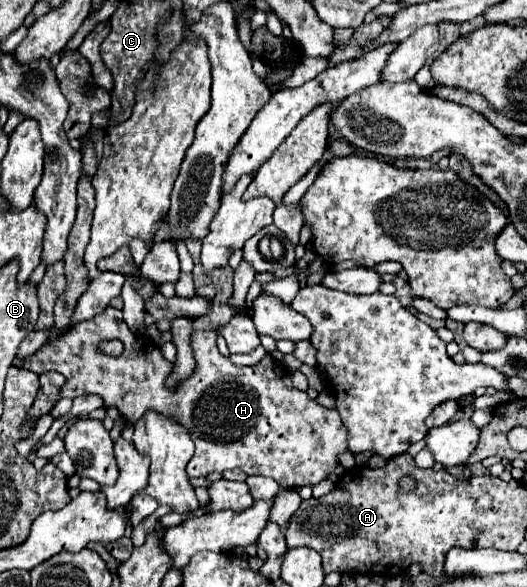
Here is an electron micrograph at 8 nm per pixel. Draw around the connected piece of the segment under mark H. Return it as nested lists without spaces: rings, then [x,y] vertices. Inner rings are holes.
[[[106,307],[106,309],[104,309],[100,315],[96,315],[94,319],[82,321],[82,323],[74,325],[74,329],[68,329],[66,333],[62,333],[62,337],[56,337],[54,343],[44,345],[42,349],[38,349],[38,353],[26,357],[26,363],[58,363],[58,371],[66,377],[66,387],[64,387],[66,391],[62,391],[60,397],[76,399],[78,395],[96,393],[96,395],[100,395],[100,397],[104,399],[104,407],[116,407],[116,409],[120,411],[120,415],[122,415],[128,423],[132,423],[132,425],[138,423],[140,417],[142,417],[148,409],[150,409],[150,411],[156,411],[156,413],[160,413],[160,415],[164,415],[164,417],[170,417],[172,421],[182,423],[182,425],[190,431],[190,435],[192,435],[192,439],[194,439],[194,443],[196,443],[196,447],[198,447],[198,451],[194,453],[194,457],[192,457],[186,467],[189,478],[206,477],[206,475],[212,473],[212,471],[220,471],[220,473],[222,473],[222,471],[226,471],[226,469],[242,469],[246,475],[266,475],[266,477],[272,477],[272,479],[276,479],[284,489],[286,489],[286,487],[298,489],[298,487],[302,487],[302,485],[316,485],[316,483],[320,483],[322,479],[326,479],[326,477],[340,465],[338,455],[344,453],[344,451],[348,451],[348,431],[346,431],[346,425],[340,421],[338,411],[336,411],[336,409],[326,409],[326,407],[318,405],[316,401],[312,401],[312,399],[306,395],[306,391],[294,389],[294,387],[292,387],[292,381],[290,381],[290,373],[288,373],[278,361],[274,361],[272,357],[264,357],[264,359],[262,359],[258,365],[254,365],[254,367],[236,367],[236,365],[232,365],[226,357],[220,357],[218,347],[216,347],[216,333],[214,333],[214,331],[194,331],[194,333],[192,333],[192,339],[190,339],[190,345],[192,345],[192,349],[194,349],[194,359],[196,359],[194,373],[192,373],[188,379],[184,379],[182,383],[178,383],[176,389],[170,389],[170,387],[166,387],[166,379],[168,379],[168,375],[174,371],[174,363],[170,363],[170,361],[164,359],[160,347],[158,347],[156,343],[152,343],[150,337],[146,339],[144,335],[142,335],[142,337],[134,335],[134,333],[128,329],[128,325],[124,323],[122,311],[118,311],[118,309],[114,309],[114,307]],[[106,339],[120,339],[120,341],[124,343],[124,347],[126,347],[124,353],[122,353],[120,357],[100,355],[98,349],[96,349],[96,345],[98,345],[100,341],[106,341]]]

